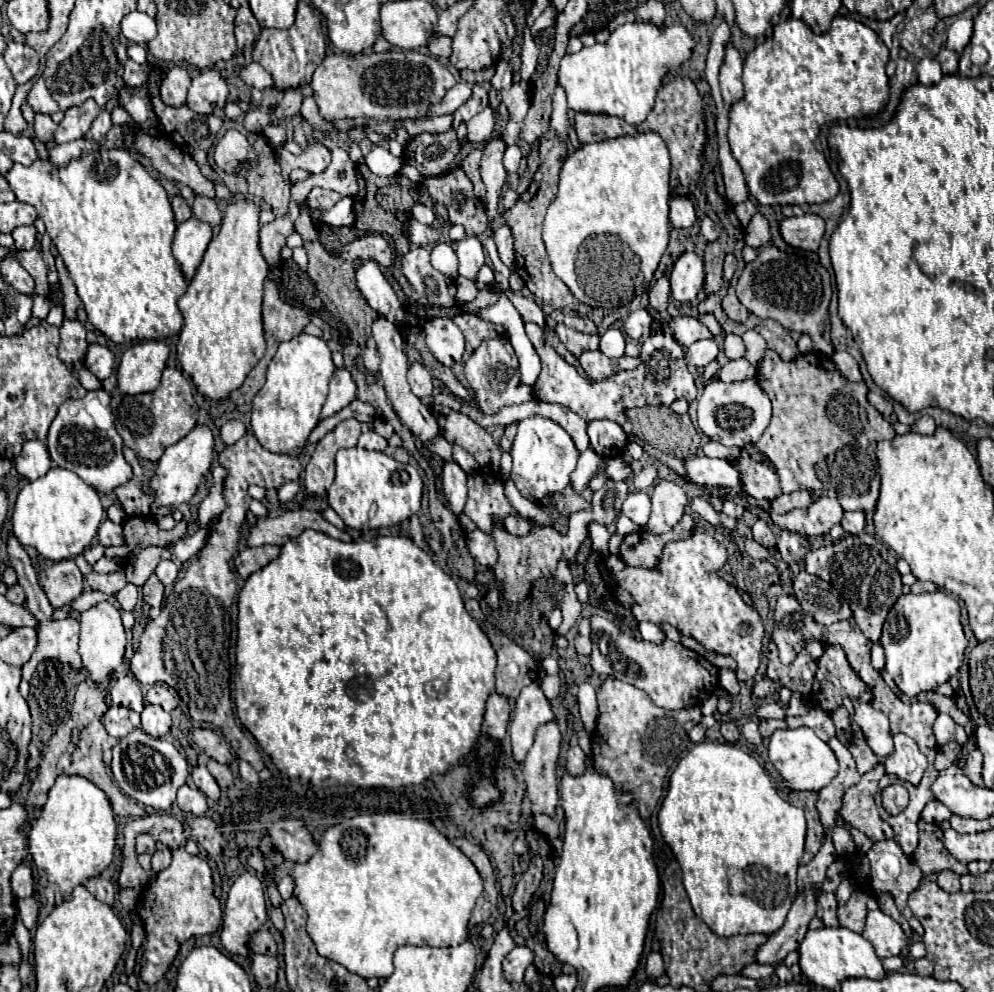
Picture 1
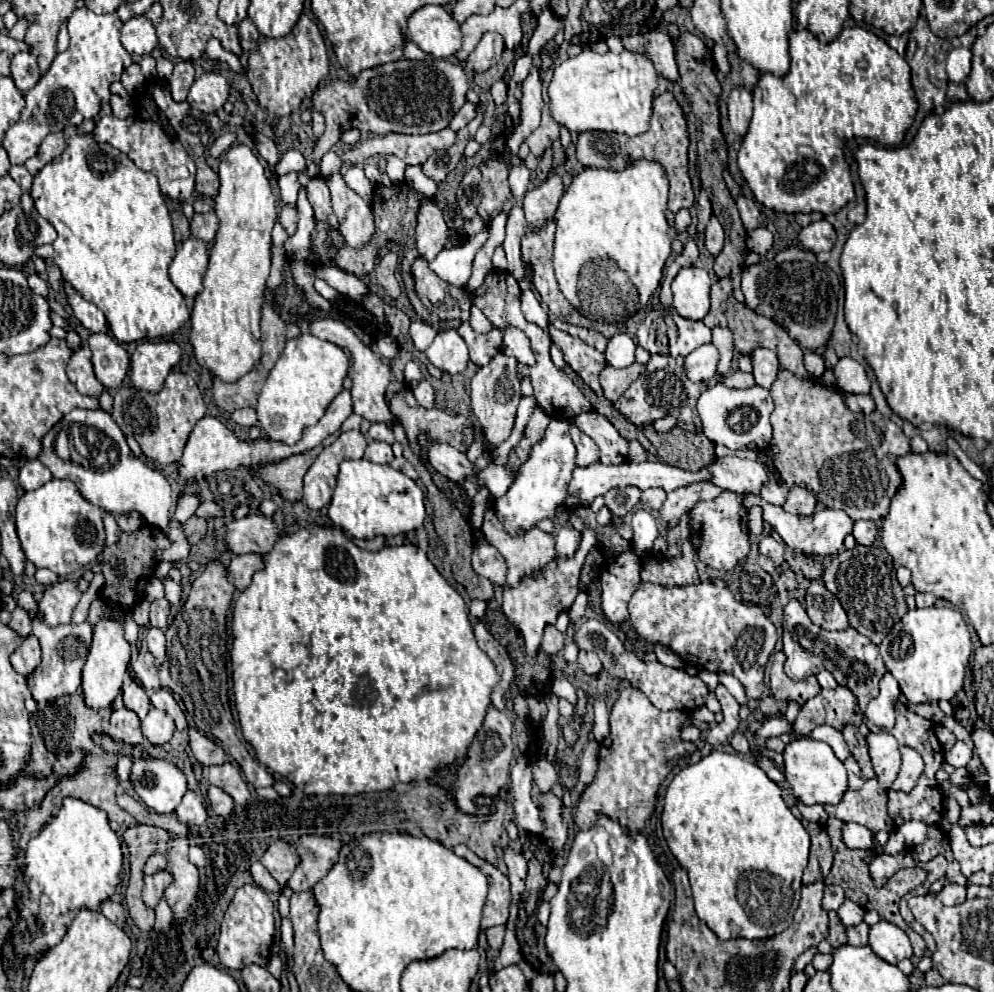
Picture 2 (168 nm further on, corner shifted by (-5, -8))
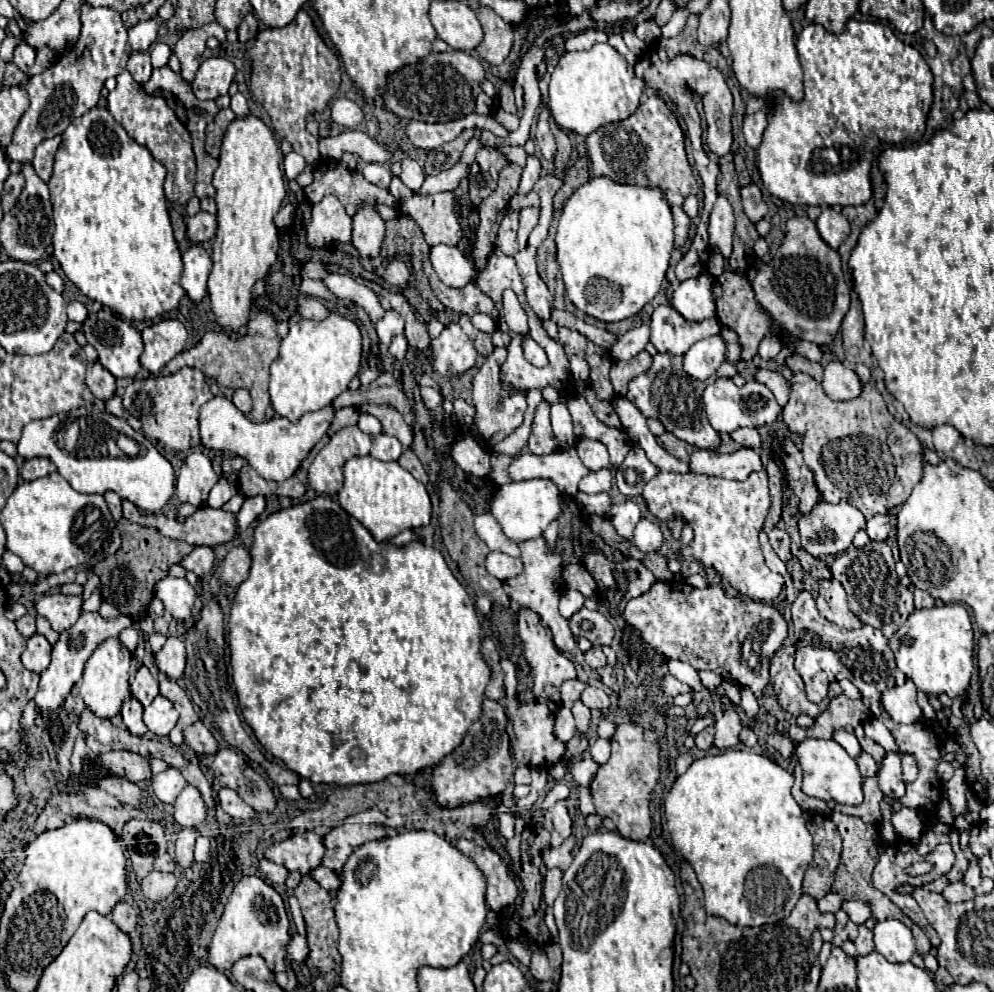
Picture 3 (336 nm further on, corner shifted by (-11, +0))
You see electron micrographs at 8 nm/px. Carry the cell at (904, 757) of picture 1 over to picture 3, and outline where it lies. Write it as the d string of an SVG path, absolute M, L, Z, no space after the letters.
M904 754L902 756L902 770L904 770L904 780L906 782L914 782L918 776L918 766L916 766L916 758L912 754Z

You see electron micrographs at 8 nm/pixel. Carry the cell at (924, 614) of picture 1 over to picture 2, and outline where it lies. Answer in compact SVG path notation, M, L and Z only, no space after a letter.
M912 608L882 640L880 654L888 672L898 680L902 694L912 704L952 700L962 688L964 672L972 654L970 630L958 608Z

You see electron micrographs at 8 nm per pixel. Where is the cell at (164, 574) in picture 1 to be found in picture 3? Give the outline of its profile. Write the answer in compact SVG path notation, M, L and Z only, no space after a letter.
M162 578L154 586L154 594L164 602L178 622L190 618L190 610L196 598L196 590L184 578Z

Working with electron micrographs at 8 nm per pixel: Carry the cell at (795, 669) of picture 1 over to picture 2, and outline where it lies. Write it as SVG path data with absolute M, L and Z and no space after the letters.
M778 652L770 660L770 692L776 700L786 702L798 702L800 706L806 704L808 698L816 696L820 692L820 684L816 676L808 676L802 682L794 682L784 672L784 652Z

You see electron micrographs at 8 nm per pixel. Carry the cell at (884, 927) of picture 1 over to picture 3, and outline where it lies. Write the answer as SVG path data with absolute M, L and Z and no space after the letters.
M892 918L874 926L874 946L888 962L908 962L916 952L910 928Z

